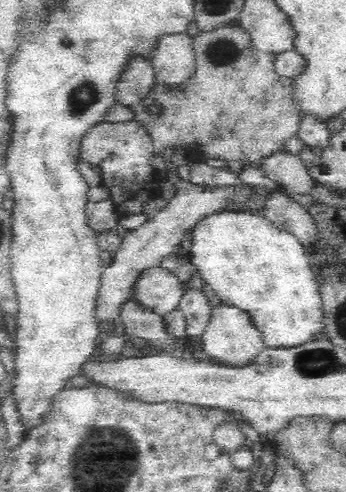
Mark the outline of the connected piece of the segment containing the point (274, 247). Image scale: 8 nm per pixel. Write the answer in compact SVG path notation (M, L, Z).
M248 212L213 213L200 220L192 230L192 263L220 297L222 304L249 314L251 323L261 334L261 342L270 348L294 348L326 337L321 284L312 270L305 246L293 234L279 230L262 214Z

